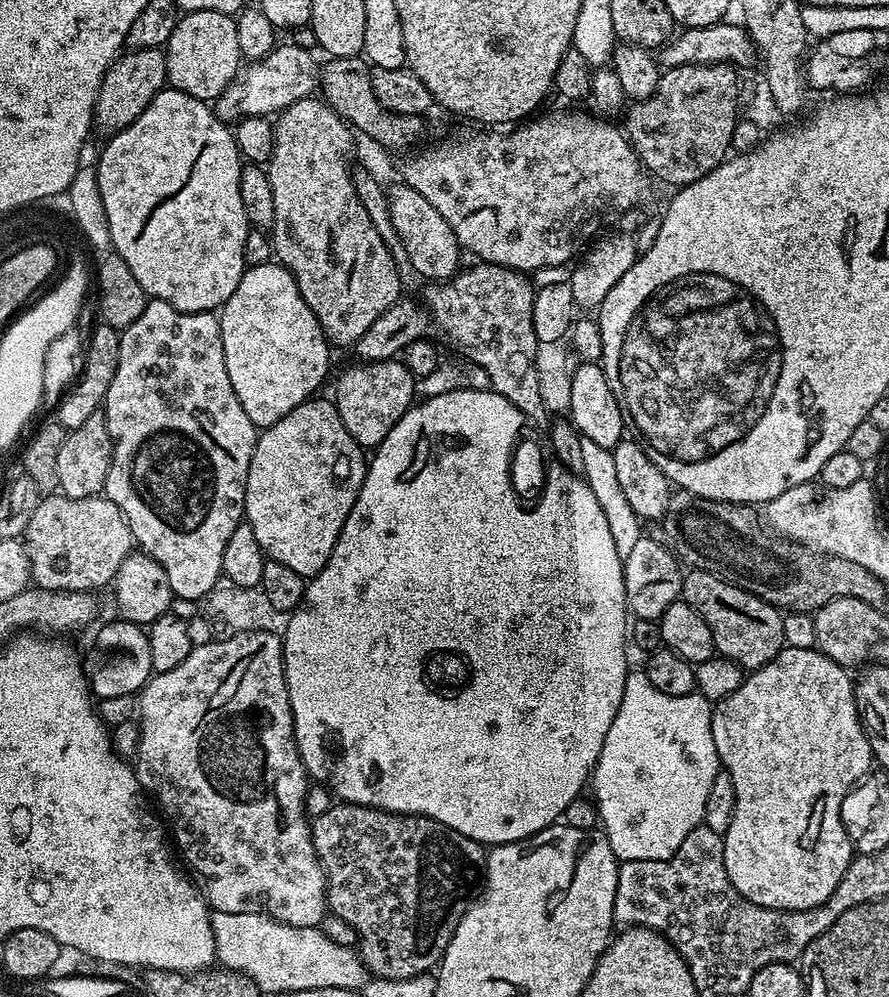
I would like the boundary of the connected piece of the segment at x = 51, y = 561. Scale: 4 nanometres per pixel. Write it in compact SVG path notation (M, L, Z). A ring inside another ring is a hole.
M63 494L43 497L27 523L22 543L31 562L33 585L51 592L96 592L106 584L111 585L117 570L134 548L132 532L125 522L125 516L114 502L103 495L82 499L71 499Z

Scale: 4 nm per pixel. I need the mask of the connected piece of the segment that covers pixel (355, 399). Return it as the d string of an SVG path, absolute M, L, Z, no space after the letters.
M399 359L355 363L337 378L334 403L338 414L342 414L342 426L350 430L350 438L365 450L375 450L386 434L394 430L402 414L412 407L418 392L418 380Z

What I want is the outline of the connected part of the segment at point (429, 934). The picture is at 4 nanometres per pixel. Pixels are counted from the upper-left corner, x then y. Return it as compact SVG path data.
M336 802L333 805L333 808L318 813L316 817L313 815L310 820L312 845L320 860L320 869L324 871L324 898L327 911L331 915L350 922L350 926L354 926L358 937L360 960L373 977L382 980L405 980L411 976L431 973L439 965L440 959L444 957L444 951L446 946L450 946L450 938L454 934L458 922L464 916L468 905L472 903L474 893L481 887L482 873L486 867L485 845L466 838L466 834L458 834L458 830L450 830L450 826L446 826L434 818L411 816L401 812L383 812L377 808L343 802Z

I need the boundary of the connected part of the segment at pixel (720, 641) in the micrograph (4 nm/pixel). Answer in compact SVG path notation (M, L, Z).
M694 568L684 572L680 595L691 608L702 614L706 626L710 626L717 653L734 661L742 669L755 670L766 666L766 662L770 662L785 647L781 609L761 596L739 588L731 580Z

